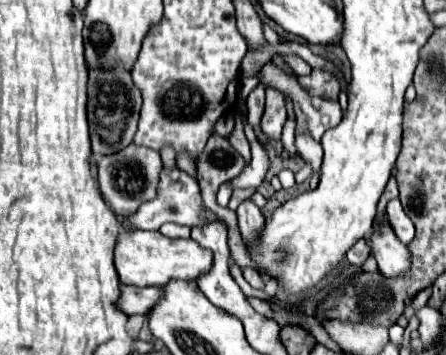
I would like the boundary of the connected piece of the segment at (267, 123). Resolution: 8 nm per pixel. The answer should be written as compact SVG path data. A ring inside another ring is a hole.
M266 92L266 112L262 116L262 132L268 140L280 140L286 122L286 104L282 92Z

